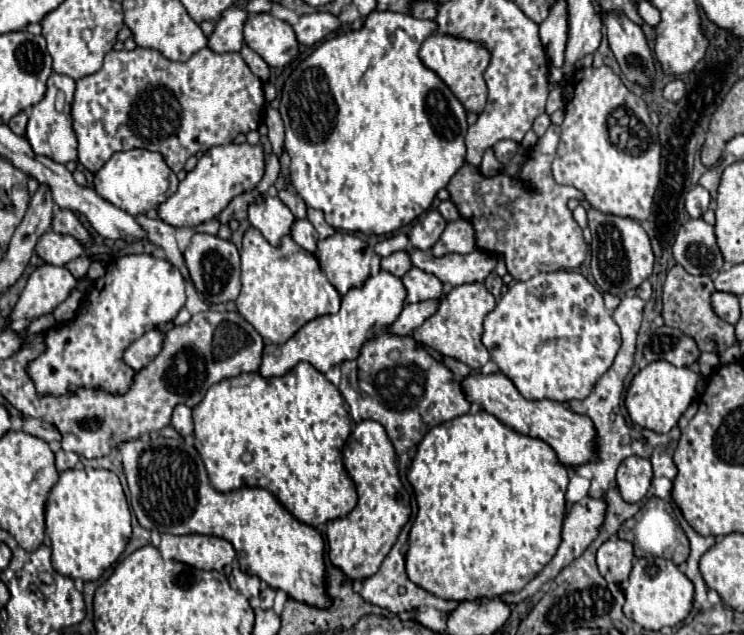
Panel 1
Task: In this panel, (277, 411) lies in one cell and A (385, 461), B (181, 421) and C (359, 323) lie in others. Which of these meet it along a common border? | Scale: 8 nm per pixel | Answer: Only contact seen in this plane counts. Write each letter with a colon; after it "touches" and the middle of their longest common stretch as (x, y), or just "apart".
A: touches (350, 478)
B: touches (193, 423)
C: touches (290, 370)

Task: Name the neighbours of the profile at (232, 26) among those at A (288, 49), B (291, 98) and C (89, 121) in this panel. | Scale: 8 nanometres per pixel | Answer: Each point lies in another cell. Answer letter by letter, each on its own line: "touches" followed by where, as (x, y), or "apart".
A: touches (243, 29)
B: apart
C: touches (222, 52)

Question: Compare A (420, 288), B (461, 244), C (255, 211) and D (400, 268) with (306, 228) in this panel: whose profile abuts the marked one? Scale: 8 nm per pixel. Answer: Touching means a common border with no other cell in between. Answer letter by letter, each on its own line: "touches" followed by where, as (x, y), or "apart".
A: apart
B: apart
C: touches (292, 227)
D: apart

